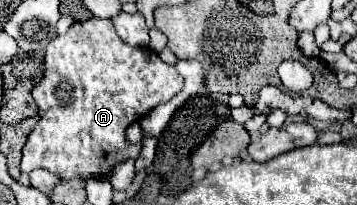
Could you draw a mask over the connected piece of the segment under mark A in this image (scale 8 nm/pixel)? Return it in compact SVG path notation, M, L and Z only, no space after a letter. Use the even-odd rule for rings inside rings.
M91 17L83 23L73 23L65 35L55 37L45 51L45 75L33 87L33 99L39 107L39 121L27 137L21 157L21 171L47 169L61 181L73 177L83 179L83 185L91 177L107 177L115 165L137 159L143 143L129 143L125 131L131 123L147 115L155 105L169 101L181 91L181 75L171 65L163 63L159 55L149 47L131 47L117 33L111 19Z

